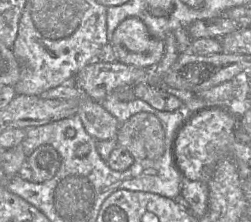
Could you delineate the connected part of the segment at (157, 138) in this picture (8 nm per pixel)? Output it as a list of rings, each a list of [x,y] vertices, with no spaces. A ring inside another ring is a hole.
[[[140,112],[120,125],[115,138],[134,160],[158,159],[165,153],[165,130],[158,117]]]

